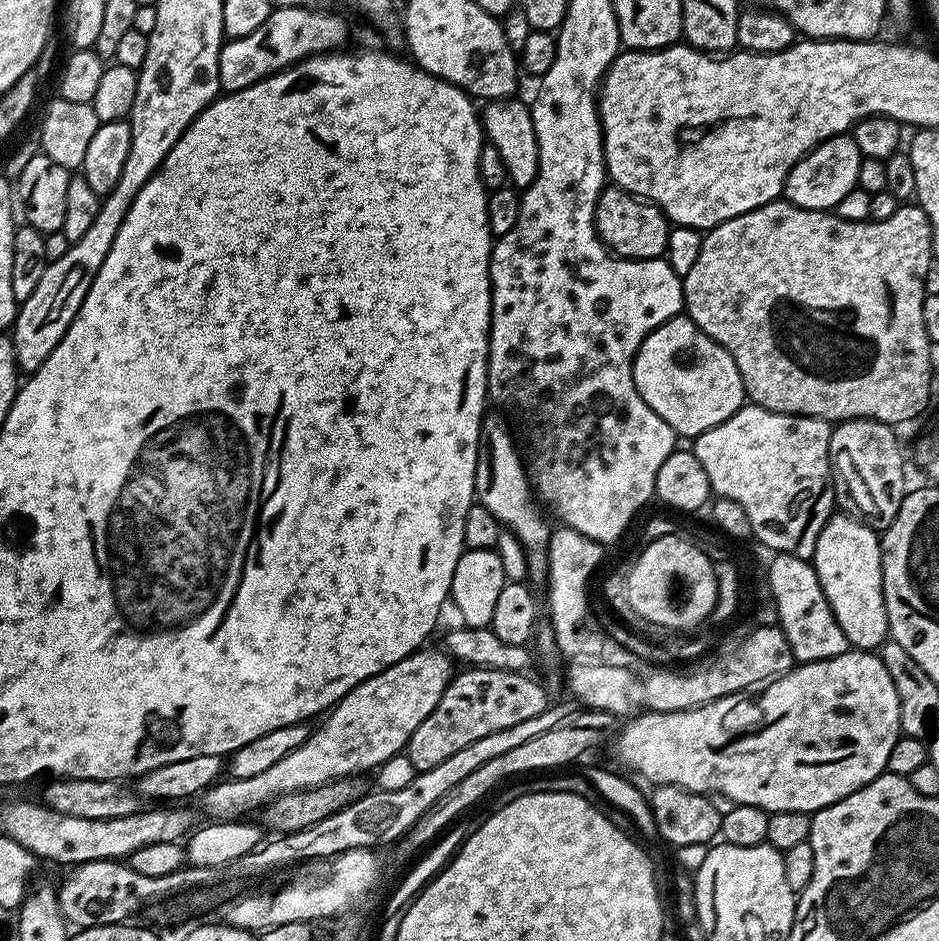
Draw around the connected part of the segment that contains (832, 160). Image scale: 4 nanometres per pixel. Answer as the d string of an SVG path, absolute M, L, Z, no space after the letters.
M851 135L831 136L818 147L810 149L790 170L784 180L783 199L797 204L799 208L819 212L835 209L836 204L842 202L842 198L846 198L846 194L850 194L850 190L856 187L861 159L858 146L852 141Z

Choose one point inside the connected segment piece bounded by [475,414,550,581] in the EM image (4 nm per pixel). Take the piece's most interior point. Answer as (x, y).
(502, 485)

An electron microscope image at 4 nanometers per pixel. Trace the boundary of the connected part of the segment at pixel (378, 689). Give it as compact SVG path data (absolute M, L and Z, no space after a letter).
M425 646L419 652L412 652L402 658L402 662L394 662L394 666L354 686L354 690L346 693L319 721L321 724L309 731L306 742L302 742L298 750L290 750L286 758L269 766L264 773L237 780L224 778L206 789L198 800L201 810L208 815L205 817L213 821L242 818L248 814L246 812L261 809L280 796L334 784L352 778L348 776L355 772L371 773L391 756L401 755L414 730L435 712L454 675L452 657L436 648Z

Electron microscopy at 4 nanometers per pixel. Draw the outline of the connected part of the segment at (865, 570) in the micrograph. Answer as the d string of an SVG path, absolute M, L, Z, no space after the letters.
M834 514L823 530L818 534L816 553L812 556L811 563L816 569L822 590L826 594L826 602L830 602L830 610L842 626L842 634L846 634L849 645L853 649L860 648L879 649L889 639L888 615L884 605L884 579L882 578L882 558L880 546L882 540L877 529L868 527L853 516Z

